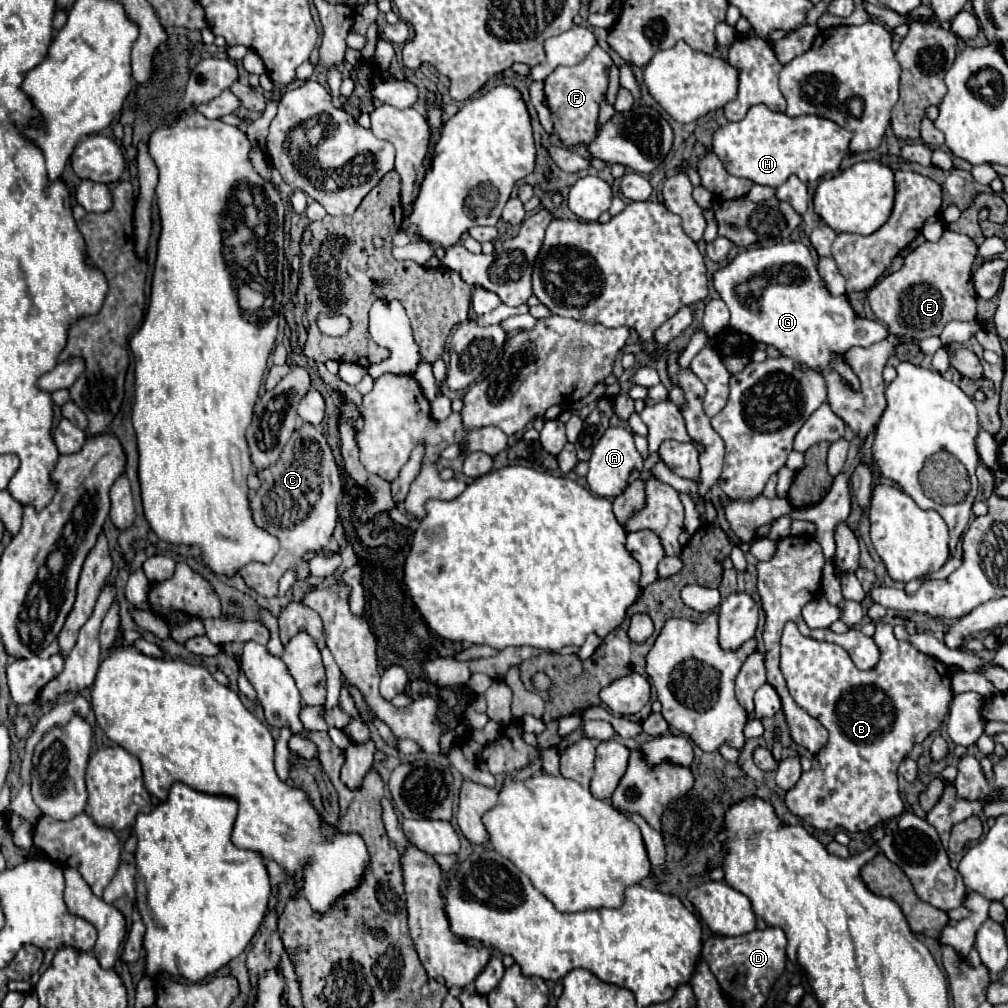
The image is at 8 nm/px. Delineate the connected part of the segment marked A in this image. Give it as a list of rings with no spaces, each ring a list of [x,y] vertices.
[[[610,427],[604,437],[598,441],[598,445],[594,447],[592,451],[592,459],[588,461],[590,463],[590,471],[588,471],[588,485],[590,485],[590,491],[600,495],[600,497],[608,497],[608,499],[614,499],[618,495],[622,495],[622,491],[628,487],[628,477],[630,473],[636,469],[640,471],[642,465],[644,465],[644,459],[642,455],[636,451],[634,447],[634,437],[622,429],[622,427]]]

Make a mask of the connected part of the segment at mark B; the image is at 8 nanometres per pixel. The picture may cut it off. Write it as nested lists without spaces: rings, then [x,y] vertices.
[[[786,623],[784,627],[780,669],[790,695],[828,731],[828,741],[814,755],[812,769],[802,773],[796,787],[786,793],[786,807],[792,815],[820,831],[836,827],[848,831],[870,831],[876,823],[898,817],[904,811],[898,791],[898,765],[912,751],[914,739],[926,739],[932,731],[940,729],[952,701],[950,669],[944,663],[920,653],[906,641],[898,641],[888,623],[876,623],[873,639],[880,649],[878,665],[870,671],[860,671],[842,647],[804,637],[794,623]]]

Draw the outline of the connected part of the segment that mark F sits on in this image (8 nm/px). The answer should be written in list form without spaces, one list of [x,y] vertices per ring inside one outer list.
[[[598,45],[586,55],[586,59],[574,67],[556,67],[544,81],[544,95],[550,105],[556,133],[566,147],[578,143],[590,143],[598,127],[598,105],[608,87],[608,69],[612,65],[610,55]]]

